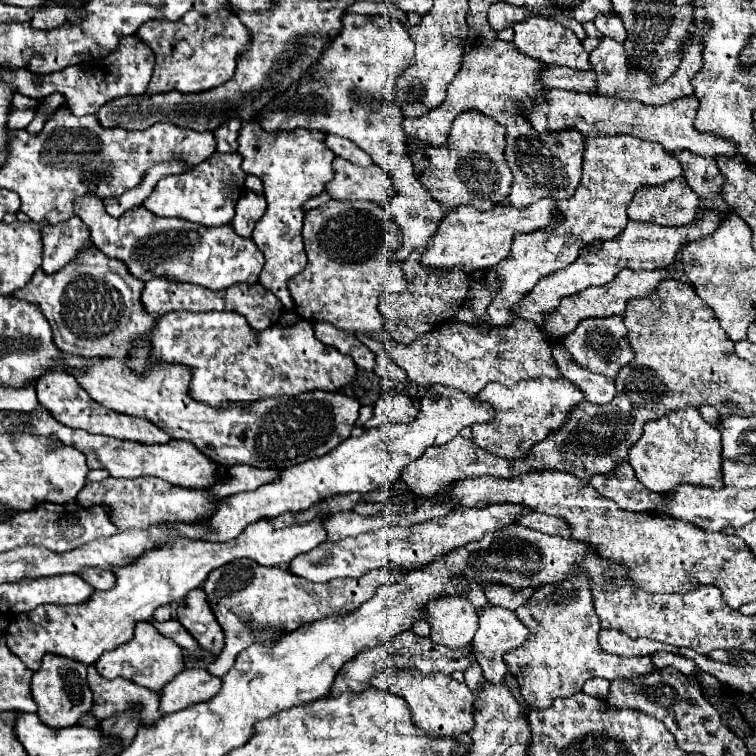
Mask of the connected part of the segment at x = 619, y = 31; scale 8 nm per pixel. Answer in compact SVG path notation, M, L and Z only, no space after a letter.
M612 12L610 14L600 14L600 16L596 16L594 24L602 32L602 36L614 38L618 42L624 42L626 40L626 30L622 26L622 20L616 14L612 14Z

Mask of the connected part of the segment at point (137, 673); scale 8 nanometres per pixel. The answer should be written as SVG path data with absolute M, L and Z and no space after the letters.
M140 622L134 628L134 638L128 644L120 644L114 650L104 652L104 656L100 656L100 660L96 662L96 668L108 680L122 676L140 686L160 692L164 684L172 680L172 676L178 676L184 670L184 652L174 640L160 636L160 632L156 632L156 628L152 626L152 622Z

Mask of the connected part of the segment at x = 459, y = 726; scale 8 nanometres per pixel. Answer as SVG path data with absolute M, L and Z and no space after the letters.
M384 670L380 676L372 680L372 684L380 690L392 692L396 696L402 694L402 698L408 702L412 710L412 720L416 728L430 734L440 736L458 736L472 730L474 724L474 694L466 684L458 684L452 676L444 676L440 672L422 676L418 670Z

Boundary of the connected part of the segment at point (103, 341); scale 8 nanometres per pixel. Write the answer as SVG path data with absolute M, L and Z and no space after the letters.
M88 244L88 248L84 248L84 252L80 252L80 256L76 256L76 260L72 260L72 264L68 264L68 268L62 268L60 272L56 272L56 276L48 276L42 268L38 268L34 272L34 276L30 278L30 282L16 290L14 296L18 300L28 300L30 304L36 304L42 312L44 312L44 318L48 320L50 328L52 328L52 336L54 336L54 344L60 352L64 354L72 354L72 356L80 356L84 360L88 360L88 366L78 370L78 368L70 368L70 366L64 366L62 370L68 372L68 374L74 374L74 378L78 380L78 384L102 406L114 410L114 412L120 412L120 414L130 414L130 416L142 416L142 418L148 418L152 420L156 426L160 426L162 430L166 430L172 438L176 440L188 440L192 442L200 452L204 452L210 460L214 462L220 462L224 464L230 462L230 464L250 464L250 466L256 466L256 468L290 468L292 464L300 464L300 462L306 462L306 460L312 460L312 458L320 458L324 454L328 454L332 448L336 448L336 444L340 444L340 440L346 440L358 420L358 410L360 410L360 402L350 398L350 396L344 396L344 394L336 394L336 392L322 392L322 390L316 390L316 392L302 392L300 396L278 396L278 398L268 398L268 400L256 400L256 404L248 404L248 406L240 406L240 404L228 404L228 408L212 408L204 402L198 402L194 398L190 398L190 380L192 380L192 370L184 364L164 364L164 362L152 362L148 364L146 372L144 374L134 374L128 364L126 364L126 356L130 356L130 350L132 350L132 342L136 338L148 338L152 328L156 328L156 318L154 316L148 316L148 312L144 312L144 304L140 304L140 290L144 290L144 282L142 280L136 280L130 272L128 272L128 266L122 262L122 260L112 260L110 256L104 256L104 252L100 252L94 244Z

